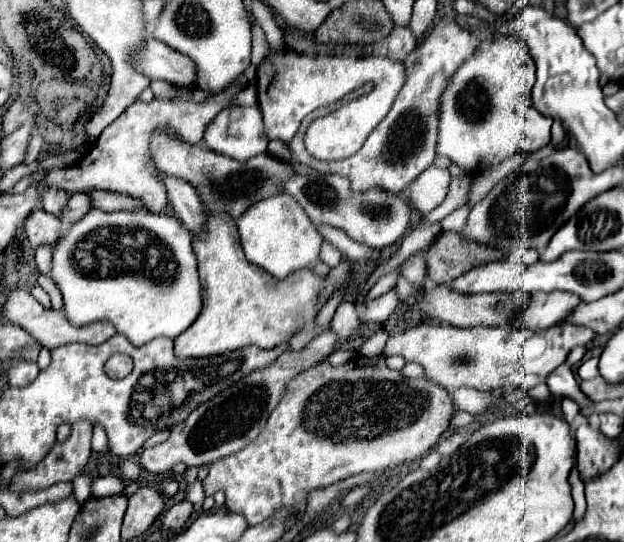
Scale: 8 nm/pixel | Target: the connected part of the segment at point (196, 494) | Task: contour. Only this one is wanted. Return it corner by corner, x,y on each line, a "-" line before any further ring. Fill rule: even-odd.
196,480
190,488
188,488
188,502
194,504
196,512
202,512
202,502
204,502
204,494
202,494
202,482

